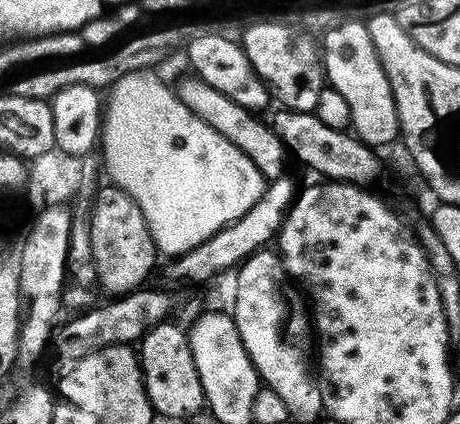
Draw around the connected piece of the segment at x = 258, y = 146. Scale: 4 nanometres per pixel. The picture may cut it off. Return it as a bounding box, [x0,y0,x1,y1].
[177,75,289,179]

